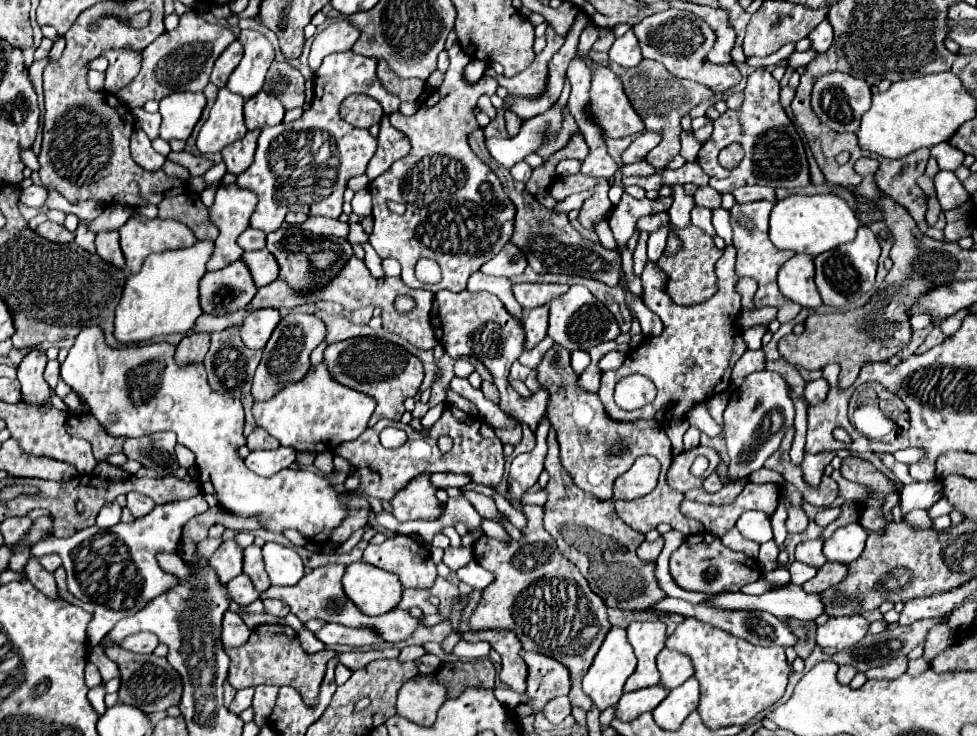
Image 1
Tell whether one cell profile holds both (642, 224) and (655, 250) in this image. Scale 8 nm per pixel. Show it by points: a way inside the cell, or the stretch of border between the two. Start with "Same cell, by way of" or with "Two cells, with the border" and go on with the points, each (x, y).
Two cells, with the border (651, 234), (657, 232), (662, 225), (669, 224)

